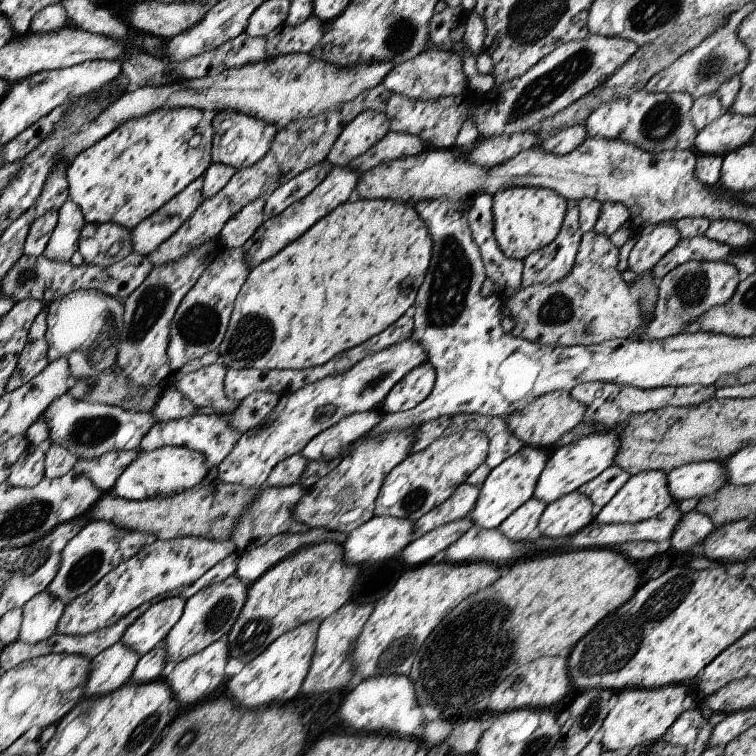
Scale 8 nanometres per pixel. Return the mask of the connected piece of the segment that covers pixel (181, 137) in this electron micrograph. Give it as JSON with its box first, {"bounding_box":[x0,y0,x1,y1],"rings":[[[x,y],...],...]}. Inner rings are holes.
{"bounding_box":[65,108,215,230],"rings":[[[197,108],[158,109],[137,119],[126,121],[94,146],[82,151],[65,170],[69,199],[82,211],[87,223],[102,225],[114,223],[128,230],[133,229],[148,215],[155,213],[171,198],[182,192],[191,182],[200,178],[211,165],[211,146],[215,113]],[[194,134],[202,136],[201,143],[192,147],[188,141]]]}

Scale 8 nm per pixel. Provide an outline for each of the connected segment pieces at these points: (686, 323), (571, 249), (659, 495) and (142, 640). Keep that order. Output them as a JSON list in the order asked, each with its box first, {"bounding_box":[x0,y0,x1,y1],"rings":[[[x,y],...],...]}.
[{"bounding_box":[638,260,740,341],"rings":[[[727,260],[688,261],[677,266],[657,282],[659,299],[655,306],[656,312],[647,330],[638,338],[651,341],[699,330],[696,325],[697,319],[713,306],[727,303],[736,292],[740,281],[738,269]]]},{"bounding_box":[521,201,583,288],"rings":[[[567,201],[568,210],[560,232],[544,248],[529,254],[523,261],[521,288],[535,284],[551,285],[571,272],[581,243],[583,230],[579,225],[577,202]]]},{"bounding_box":[596,470,674,525],"rings":[[[661,470],[642,471],[630,476],[627,483],[604,505],[596,519],[600,525],[636,524],[654,518],[674,502],[669,491],[667,473]]]},{"bounding_box":[120,595,186,656],"rings":[[[178,595],[155,602],[128,627],[120,641],[130,645],[140,656],[149,653],[180,620],[186,601],[185,595]]]}]

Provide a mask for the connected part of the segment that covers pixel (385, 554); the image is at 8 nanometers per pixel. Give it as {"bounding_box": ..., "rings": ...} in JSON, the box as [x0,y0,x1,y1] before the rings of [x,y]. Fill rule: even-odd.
{"bounding_box":[344,517,416,564],"rings":[[[372,517],[355,528],[345,540],[344,560],[348,564],[384,561],[400,557],[413,538],[416,521],[398,517]]]}

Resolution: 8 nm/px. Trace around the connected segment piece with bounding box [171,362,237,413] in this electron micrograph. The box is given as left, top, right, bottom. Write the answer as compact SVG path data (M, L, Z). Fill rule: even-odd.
M216 362L187 375L180 376L175 373L171 380L196 408L210 406L216 412L235 413L236 402L231 401L223 390L224 377L227 372L228 368Z

